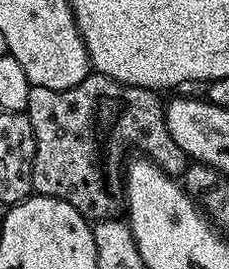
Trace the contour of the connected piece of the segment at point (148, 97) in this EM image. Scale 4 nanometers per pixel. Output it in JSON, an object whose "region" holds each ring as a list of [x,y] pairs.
{"region":[[[97,72],[89,73],[86,79],[78,86],[68,88],[64,91],[53,91],[52,88],[31,86],[30,95],[28,96],[28,108],[24,113],[32,120],[32,132],[36,140],[36,156],[34,157],[34,171],[32,172],[34,190],[49,198],[70,202],[72,208],[76,208],[76,212],[83,214],[87,220],[101,220],[103,218],[113,218],[123,209],[124,161],[122,162],[122,149],[124,149],[126,145],[139,146],[139,148],[142,149],[139,151],[141,151],[145,157],[149,158],[151,162],[155,162],[164,173],[171,176],[181,175],[188,165],[188,159],[185,152],[176,144],[176,140],[172,140],[172,136],[166,130],[166,107],[163,99],[160,100],[158,98],[161,97],[153,90],[145,90],[139,86],[125,86]]]}

